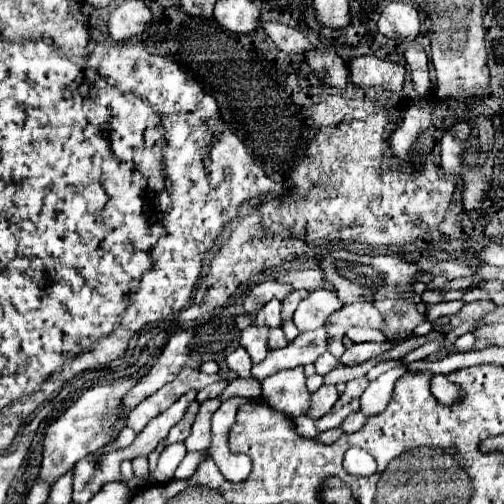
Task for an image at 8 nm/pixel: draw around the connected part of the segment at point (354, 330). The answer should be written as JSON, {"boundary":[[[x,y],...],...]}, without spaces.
{"boundary":[[[351,327],[351,329],[347,331],[347,337],[349,337],[353,343],[363,343],[363,341],[383,343],[383,341],[385,341],[385,335],[383,335],[379,329],[363,329],[363,327]]]}

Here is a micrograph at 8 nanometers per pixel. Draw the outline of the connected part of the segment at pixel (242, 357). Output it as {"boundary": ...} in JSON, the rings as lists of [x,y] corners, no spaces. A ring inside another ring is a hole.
{"boundary":[[[237,347],[235,351],[231,351],[225,361],[227,361],[229,369],[235,371],[239,377],[249,377],[251,375],[251,365],[253,363],[251,363],[249,353],[243,347]]]}

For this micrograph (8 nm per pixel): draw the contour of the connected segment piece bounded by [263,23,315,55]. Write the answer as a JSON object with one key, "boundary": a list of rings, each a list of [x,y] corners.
{"boundary":[[[265,23],[263,27],[265,27],[267,35],[273,39],[275,47],[279,51],[283,51],[283,53],[291,55],[291,53],[305,53],[305,51],[315,49],[311,45],[311,41],[303,33],[299,33],[297,29],[289,27],[289,25],[283,25],[283,23]]]}

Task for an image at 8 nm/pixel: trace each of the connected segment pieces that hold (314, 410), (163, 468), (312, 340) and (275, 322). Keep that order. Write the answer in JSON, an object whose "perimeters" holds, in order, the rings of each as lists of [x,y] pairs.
{"perimeters":[[[[321,385],[313,395],[311,395],[311,407],[309,407],[309,415],[313,419],[323,417],[325,413],[331,411],[331,407],[337,403],[339,395],[337,389],[333,385]]],[[[173,443],[173,445],[167,445],[165,451],[161,453],[159,457],[159,463],[157,463],[157,469],[151,473],[151,479],[155,483],[167,483],[169,479],[173,479],[173,473],[177,469],[177,465],[181,463],[181,459],[185,457],[187,449],[183,443]]],[[[325,327],[299,333],[287,347],[273,349],[267,357],[253,365],[253,377],[263,381],[283,369],[293,369],[299,365],[315,363],[321,353],[327,351],[327,333]]],[[[273,299],[267,305],[263,305],[255,315],[255,325],[267,325],[267,327],[281,327],[281,301]]]]}

